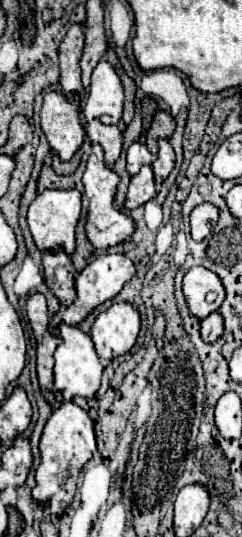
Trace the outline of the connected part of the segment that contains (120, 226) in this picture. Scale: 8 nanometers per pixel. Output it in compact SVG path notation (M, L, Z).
M93 144L93 148L91 148L91 156L87 160L87 170L83 174L83 184L85 184L85 196L89 198L89 216L87 216L87 226L85 226L89 242L95 248L105 250L105 248L117 246L123 240L127 240L133 234L135 224L133 224L133 220L127 214L123 214L121 210L117 210L113 206L113 198L115 198L115 192L117 192L119 176L105 166L103 150L97 144Z

